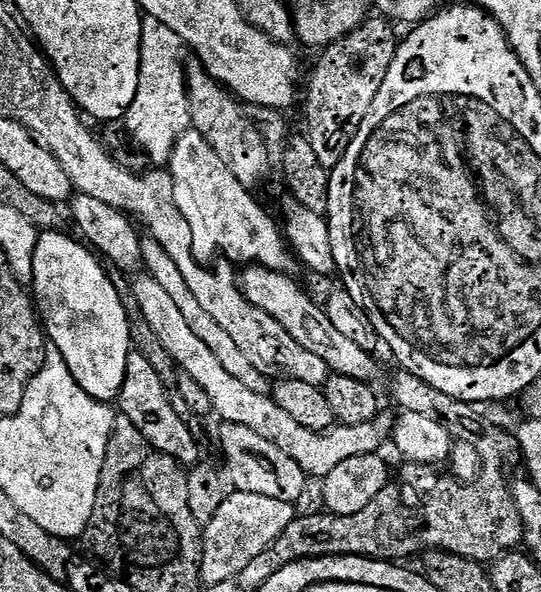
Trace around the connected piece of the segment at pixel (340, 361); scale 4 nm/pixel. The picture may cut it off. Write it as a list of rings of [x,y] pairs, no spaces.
[[[248,265],[243,268],[244,276],[238,280],[238,286],[244,292],[246,301],[252,307],[262,309],[262,313],[270,313],[302,349],[310,349],[314,357],[322,357],[326,361],[329,372],[345,375],[357,381],[372,381],[376,375],[376,363],[369,352],[359,348],[347,337],[342,337],[327,319],[325,308],[316,304],[289,274],[281,271],[271,271],[265,267]]]

